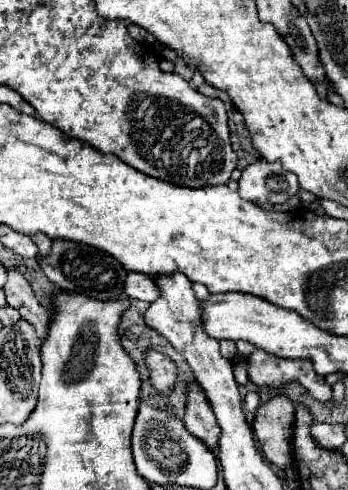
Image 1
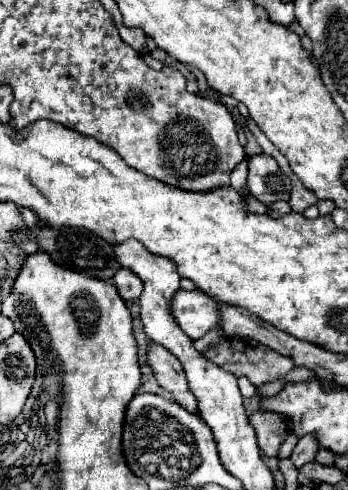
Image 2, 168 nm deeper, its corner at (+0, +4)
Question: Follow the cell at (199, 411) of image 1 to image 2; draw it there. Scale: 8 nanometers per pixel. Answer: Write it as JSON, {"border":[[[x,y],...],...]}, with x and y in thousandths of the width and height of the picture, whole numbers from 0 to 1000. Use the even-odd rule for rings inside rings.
{"border":[[[434,702],[422,710],[422,743],[434,747],[451,784],[486,796],[503,820],[520,824],[537,841],[566,845],[566,816],[555,816],[555,804],[543,804],[532,759],[520,759],[520,743],[497,735],[497,722],[480,710],[463,710],[463,702]]]}

